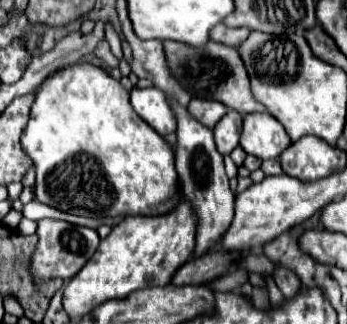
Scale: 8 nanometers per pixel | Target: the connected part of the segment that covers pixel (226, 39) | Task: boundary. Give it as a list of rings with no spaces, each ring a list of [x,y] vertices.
[[[217,24],[217,28],[209,32],[209,38],[225,46],[235,46],[235,44],[241,44],[245,36],[249,36],[249,32],[251,32],[249,28],[229,28],[225,24]]]

